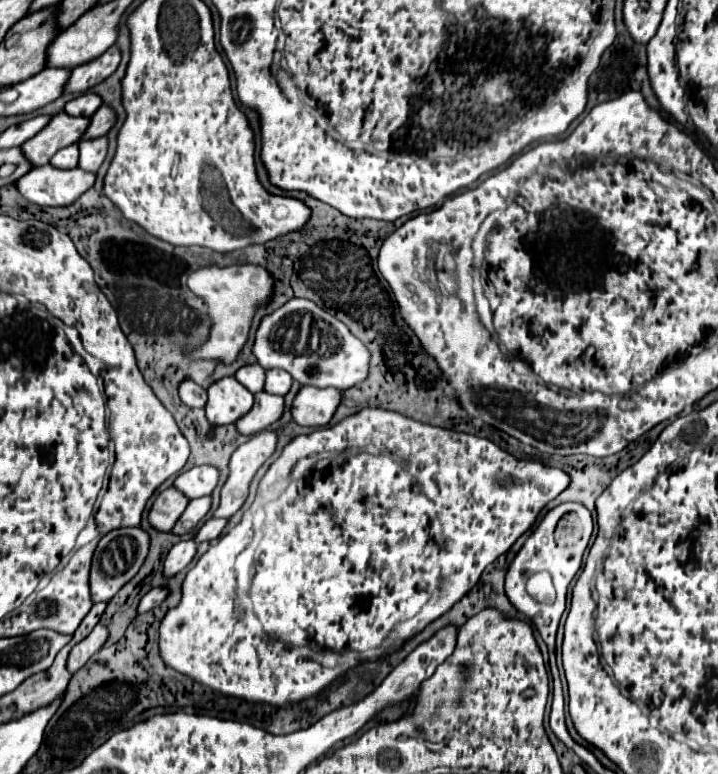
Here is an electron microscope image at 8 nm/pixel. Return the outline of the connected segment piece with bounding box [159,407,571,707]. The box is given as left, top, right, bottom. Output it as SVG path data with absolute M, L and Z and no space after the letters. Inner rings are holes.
M371 407L363 408L361 413L353 414L351 419L345 419L343 423L339 423L335 427L316 429L313 433L293 439L287 447L284 447L280 457L271 464L260 481L257 495L251 506L244 512L241 523L237 527L233 527L227 535L223 535L219 539L219 543L211 545L209 551L187 573L187 577L183 581L183 601L181 601L181 605L171 609L165 615L165 619L161 621L161 629L159 629L159 633L161 633L161 641L159 641L161 657L175 671L211 687L211 689L215 689L219 693L241 697L241 699L247 699L247 701L261 701L261 703L271 703L271 705L281 707L281 705L297 703L299 699L307 699L311 695L317 695L335 677L345 674L347 669L359 664L357 663L359 662L357 661L357 653L354 651L365 651L365 649L375 647L375 649L369 651L369 659L376 660L377 649L379 651L397 649L405 639L413 637L417 631L421 631L433 619L437 619L439 615L449 611L479 581L483 569L487 565L491 565L499 555L507 553L509 547L533 525L539 511L551 499L555 499L561 491L565 491L569 487L569 483L571 483L571 477L565 471L561 471L557 467L543 465L539 461L515 459L513 455L499 449L489 439L481 439L481 437L475 437L475 435L457 433L457 431L451 431L451 429L421 423L404 415L399 415L395 411ZM435 521L439 521L439 525L441 525L441 537L439 537L439 541L443 541L441 543L441 563L451 565L453 571L455 571L449 577L441 577L441 583L439 583L439 569L435 567L437 565L437 553L439 553L439 541L435 537Z

